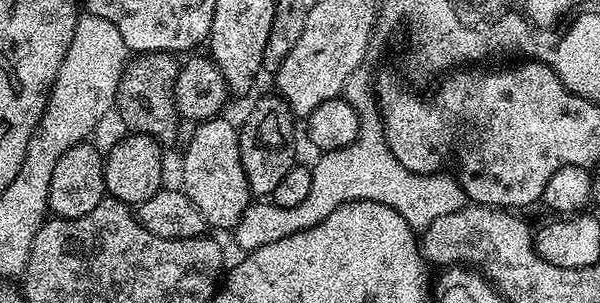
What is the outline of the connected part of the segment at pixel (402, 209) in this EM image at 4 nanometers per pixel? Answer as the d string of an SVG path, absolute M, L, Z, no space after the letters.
M355 72L346 82L342 93L343 99L349 100L360 116L360 132L354 138L354 142L350 142L350 146L345 148L317 155L316 164L311 165L310 194L306 194L305 200L299 206L283 208L271 202L249 203L234 229L236 244L241 248L241 253L247 254L270 242L278 242L278 238L286 238L295 232L318 226L318 222L334 214L338 206L355 200L369 200L388 206L390 210L402 214L402 218L406 218L413 230L428 228L430 222L436 221L437 218L454 214L465 207L464 187L455 175L419 176L416 172L406 170L406 166L402 166L398 158L390 154L384 137L384 122L380 118L374 88L370 80L368 84L366 72Z

